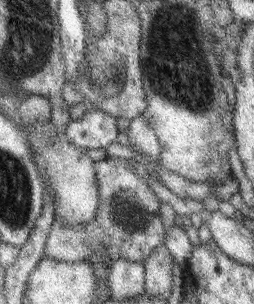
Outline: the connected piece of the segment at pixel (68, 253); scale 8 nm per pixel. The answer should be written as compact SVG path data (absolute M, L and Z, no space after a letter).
M109 157L100 160L100 162L93 162L95 186L98 194L96 215L82 227L62 227L60 221L54 219L44 240L43 256L58 262L76 263L85 260L91 255L105 253L105 260L108 263L119 259L141 263L150 255L152 250L163 244L167 228L163 225L163 220L158 216L159 200L148 188L147 184L128 169L127 164L127 160Z

